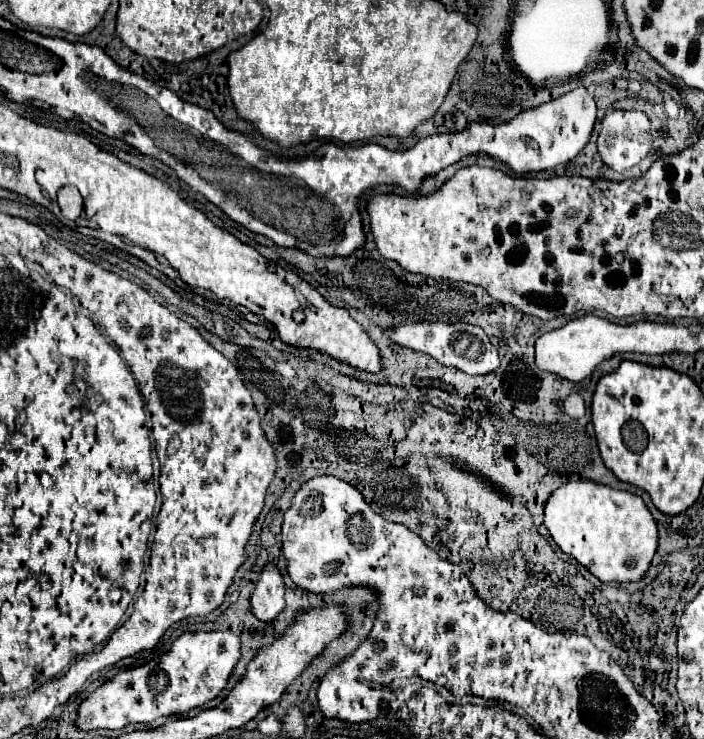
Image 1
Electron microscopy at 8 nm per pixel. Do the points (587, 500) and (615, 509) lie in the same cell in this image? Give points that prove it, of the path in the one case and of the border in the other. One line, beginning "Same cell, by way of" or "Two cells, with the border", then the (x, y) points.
Same cell, by way of (598, 508)

